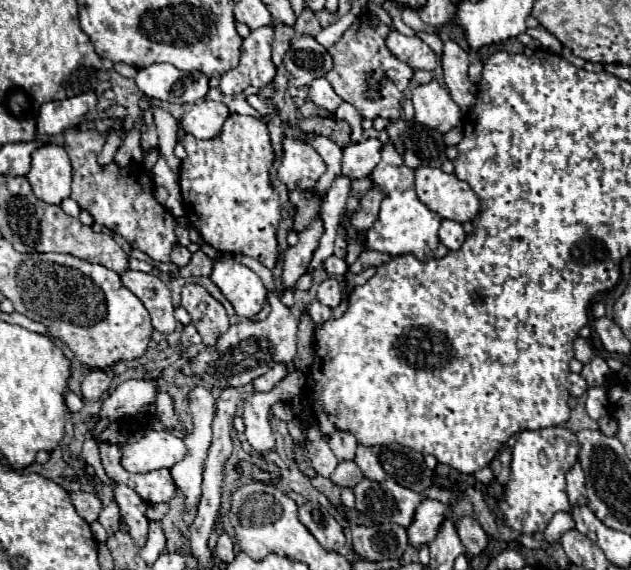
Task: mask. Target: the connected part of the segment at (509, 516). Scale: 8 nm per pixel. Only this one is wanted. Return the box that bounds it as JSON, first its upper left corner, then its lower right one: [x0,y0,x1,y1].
[499,426,579,534]

